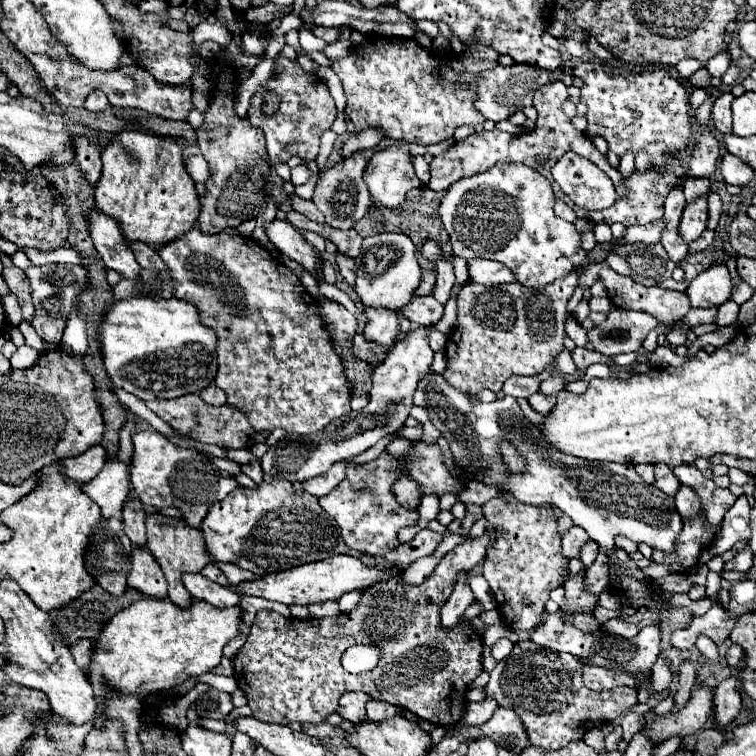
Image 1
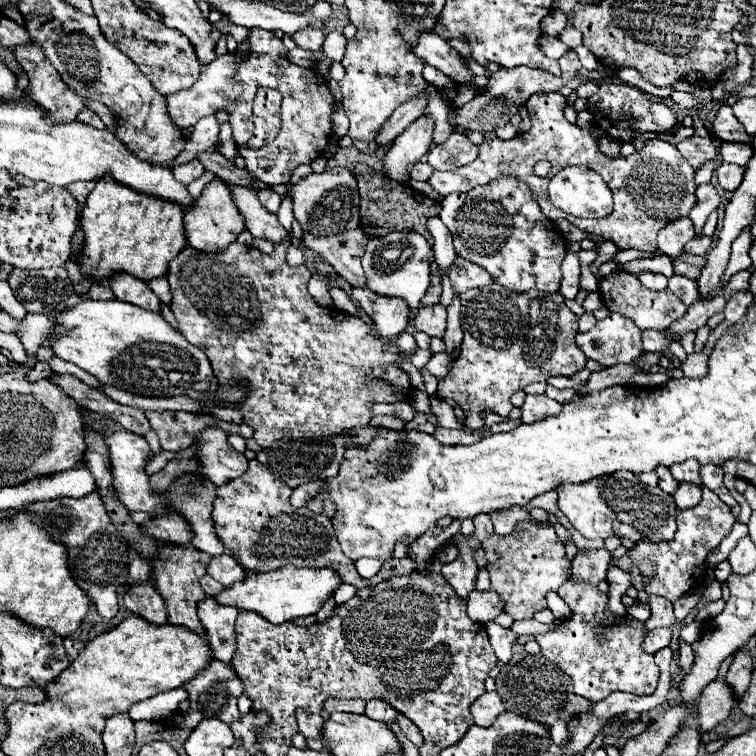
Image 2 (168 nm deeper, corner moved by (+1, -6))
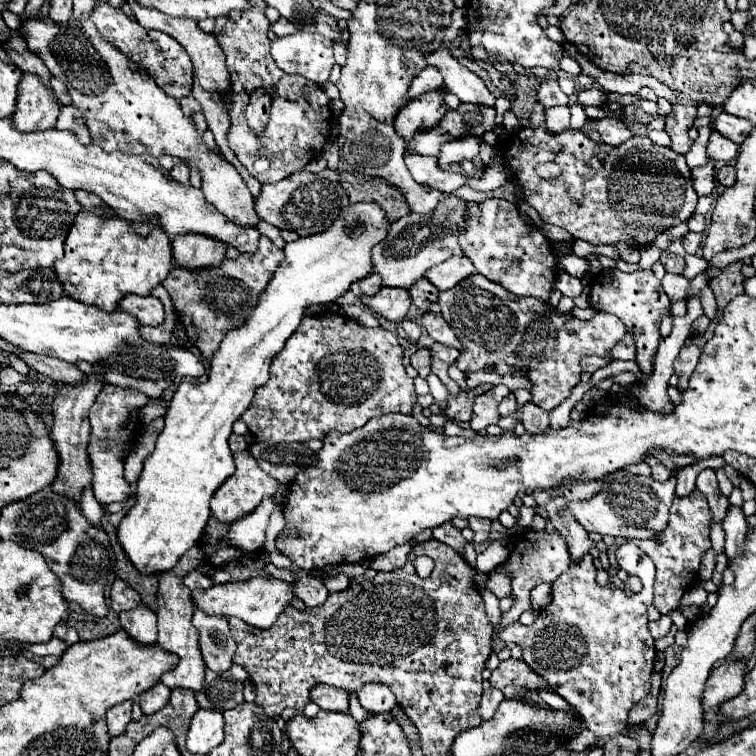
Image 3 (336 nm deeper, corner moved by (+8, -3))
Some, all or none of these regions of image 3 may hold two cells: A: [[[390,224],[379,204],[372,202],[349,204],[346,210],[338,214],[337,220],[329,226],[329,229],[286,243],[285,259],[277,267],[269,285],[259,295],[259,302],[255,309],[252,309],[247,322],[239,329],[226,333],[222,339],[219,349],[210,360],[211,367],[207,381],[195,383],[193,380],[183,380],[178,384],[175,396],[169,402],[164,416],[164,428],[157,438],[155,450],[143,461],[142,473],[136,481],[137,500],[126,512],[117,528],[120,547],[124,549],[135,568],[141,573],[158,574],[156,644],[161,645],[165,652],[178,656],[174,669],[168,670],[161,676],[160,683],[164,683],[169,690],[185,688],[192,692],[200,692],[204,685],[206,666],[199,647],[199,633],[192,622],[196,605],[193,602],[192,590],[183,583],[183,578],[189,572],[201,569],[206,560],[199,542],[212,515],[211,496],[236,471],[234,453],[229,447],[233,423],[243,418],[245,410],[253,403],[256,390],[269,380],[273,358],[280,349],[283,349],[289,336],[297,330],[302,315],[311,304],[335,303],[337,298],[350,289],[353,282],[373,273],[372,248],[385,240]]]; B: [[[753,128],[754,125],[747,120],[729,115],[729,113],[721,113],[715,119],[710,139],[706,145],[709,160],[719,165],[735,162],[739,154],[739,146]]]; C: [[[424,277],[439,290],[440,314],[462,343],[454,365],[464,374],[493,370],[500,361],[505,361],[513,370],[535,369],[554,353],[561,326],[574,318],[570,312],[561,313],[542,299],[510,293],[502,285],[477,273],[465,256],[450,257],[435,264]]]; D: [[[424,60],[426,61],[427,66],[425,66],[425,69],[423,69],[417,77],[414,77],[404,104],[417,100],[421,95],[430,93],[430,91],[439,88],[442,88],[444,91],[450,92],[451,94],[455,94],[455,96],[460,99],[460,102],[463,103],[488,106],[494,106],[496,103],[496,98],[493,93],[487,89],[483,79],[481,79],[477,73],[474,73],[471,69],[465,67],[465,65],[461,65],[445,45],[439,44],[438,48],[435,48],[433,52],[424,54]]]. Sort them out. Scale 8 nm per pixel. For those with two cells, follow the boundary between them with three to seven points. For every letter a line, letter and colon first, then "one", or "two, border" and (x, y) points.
A: two, border (198, 543), (191, 546), (172, 567), (157, 573)
B: two, border (713, 129), (727, 138), (740, 145)
C: two, border (476, 272), (469, 274), (451, 288), (439, 292)
D: two, border (427, 66), (431, 65), (438, 71), (443, 81), (443, 88)

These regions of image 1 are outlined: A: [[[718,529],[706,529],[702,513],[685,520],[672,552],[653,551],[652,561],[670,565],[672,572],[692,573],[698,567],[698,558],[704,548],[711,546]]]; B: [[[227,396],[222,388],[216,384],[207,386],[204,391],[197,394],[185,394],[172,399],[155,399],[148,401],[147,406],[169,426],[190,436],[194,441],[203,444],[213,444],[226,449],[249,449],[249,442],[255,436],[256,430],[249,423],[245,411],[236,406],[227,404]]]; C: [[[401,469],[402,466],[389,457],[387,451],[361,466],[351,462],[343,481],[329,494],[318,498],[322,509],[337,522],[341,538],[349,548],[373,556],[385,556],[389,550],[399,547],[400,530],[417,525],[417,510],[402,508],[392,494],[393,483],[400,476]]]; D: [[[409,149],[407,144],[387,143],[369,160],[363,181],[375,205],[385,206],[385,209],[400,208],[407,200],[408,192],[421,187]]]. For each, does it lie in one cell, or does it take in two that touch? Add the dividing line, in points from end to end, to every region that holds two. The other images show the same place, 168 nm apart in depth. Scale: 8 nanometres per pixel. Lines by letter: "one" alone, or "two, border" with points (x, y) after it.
A: one
B: two, border (198, 395), (212, 405), (226, 404)
C: one
D: one

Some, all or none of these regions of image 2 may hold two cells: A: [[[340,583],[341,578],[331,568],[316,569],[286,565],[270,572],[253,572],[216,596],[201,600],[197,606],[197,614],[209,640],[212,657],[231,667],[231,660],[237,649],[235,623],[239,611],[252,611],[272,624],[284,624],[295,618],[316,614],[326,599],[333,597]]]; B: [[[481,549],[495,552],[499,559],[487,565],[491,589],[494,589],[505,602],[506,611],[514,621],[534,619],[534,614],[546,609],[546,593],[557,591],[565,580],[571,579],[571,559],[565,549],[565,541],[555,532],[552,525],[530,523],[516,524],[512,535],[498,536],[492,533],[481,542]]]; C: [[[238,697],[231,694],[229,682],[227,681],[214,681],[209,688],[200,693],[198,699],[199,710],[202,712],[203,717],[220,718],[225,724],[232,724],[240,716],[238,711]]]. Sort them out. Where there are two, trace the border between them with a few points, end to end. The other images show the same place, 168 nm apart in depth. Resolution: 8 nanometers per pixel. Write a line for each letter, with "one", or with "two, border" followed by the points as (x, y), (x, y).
A: two, border (212, 597), (220, 604), (232, 605), (239, 610)
B: one
C: one

